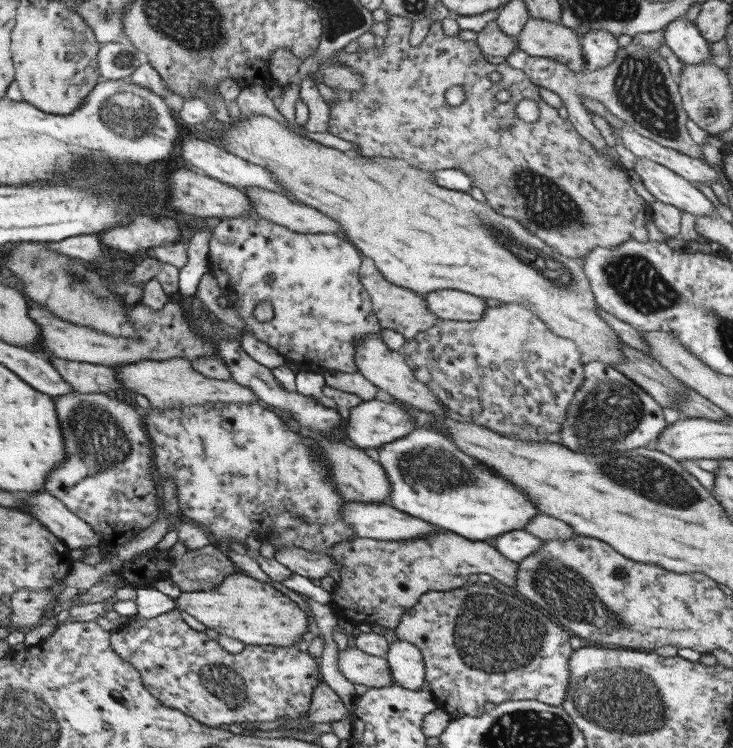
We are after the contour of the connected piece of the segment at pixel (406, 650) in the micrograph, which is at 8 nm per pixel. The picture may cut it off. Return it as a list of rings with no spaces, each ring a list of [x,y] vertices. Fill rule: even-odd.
[[[397,639],[388,645],[385,657],[395,685],[415,691],[424,686],[424,660],[413,644]]]

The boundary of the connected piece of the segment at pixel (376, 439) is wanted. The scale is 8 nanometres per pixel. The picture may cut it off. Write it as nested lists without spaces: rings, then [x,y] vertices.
[[[363,401],[349,411],[345,441],[357,449],[377,449],[407,436],[415,424],[397,402]]]

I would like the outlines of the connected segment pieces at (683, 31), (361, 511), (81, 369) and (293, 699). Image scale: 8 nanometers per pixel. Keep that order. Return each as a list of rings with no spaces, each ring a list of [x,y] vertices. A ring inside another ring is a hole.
[[[673,19],[664,26],[665,47],[679,57],[682,64],[711,63],[709,47],[711,42],[703,40],[694,23],[687,19]]]
[[[346,502],[339,510],[344,522],[354,529],[356,537],[387,542],[409,542],[409,540],[431,537],[437,530],[433,525],[423,522],[409,514],[399,511],[386,503]]]
[[[53,357],[49,364],[65,379],[74,392],[96,394],[115,391],[122,388],[115,371],[102,364],[75,362]]]
[[[177,608],[149,619],[130,618],[110,632],[109,644],[121,660],[139,673],[142,685],[151,696],[209,728],[220,724],[247,724],[249,731],[265,730],[267,726],[273,726],[273,730],[293,732],[307,732],[307,728],[311,728],[311,722],[307,722],[305,716],[313,687],[321,680],[317,659],[308,655],[304,648],[245,645],[241,652],[231,654],[204,632],[189,627]]]

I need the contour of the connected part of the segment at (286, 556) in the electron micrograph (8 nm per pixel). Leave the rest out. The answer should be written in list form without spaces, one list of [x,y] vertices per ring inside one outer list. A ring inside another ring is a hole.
[[[279,548],[273,553],[273,558],[286,566],[287,569],[308,579],[320,579],[329,574],[329,570],[337,570],[339,563],[329,555],[317,552],[307,552],[303,548]]]

